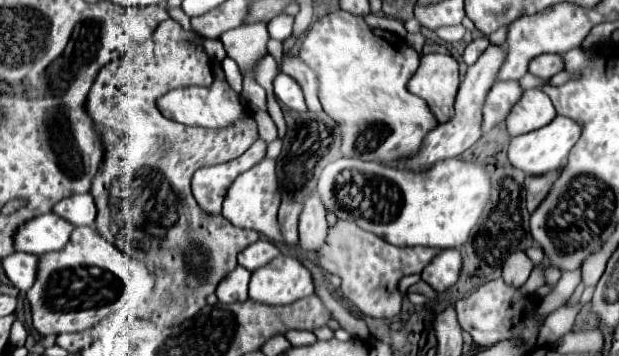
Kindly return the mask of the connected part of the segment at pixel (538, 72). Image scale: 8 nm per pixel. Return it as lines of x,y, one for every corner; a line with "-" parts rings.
543,54
529,62
529,74
537,76
541,80
549,80
551,76
555,76
561,70
563,70
563,62
561,62
559,54

